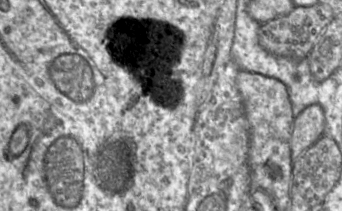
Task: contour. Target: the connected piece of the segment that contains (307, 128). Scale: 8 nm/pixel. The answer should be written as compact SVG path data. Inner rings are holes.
M312 104L294 119L290 140L291 158L297 159L324 135L325 114L322 107Z

